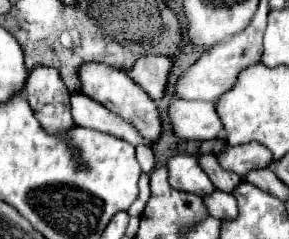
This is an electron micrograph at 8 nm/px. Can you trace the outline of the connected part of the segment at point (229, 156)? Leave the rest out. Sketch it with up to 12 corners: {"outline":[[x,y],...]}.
{"outline":[[258,142],[226,144],[216,154],[222,168],[244,176],[266,168],[270,150]]}

